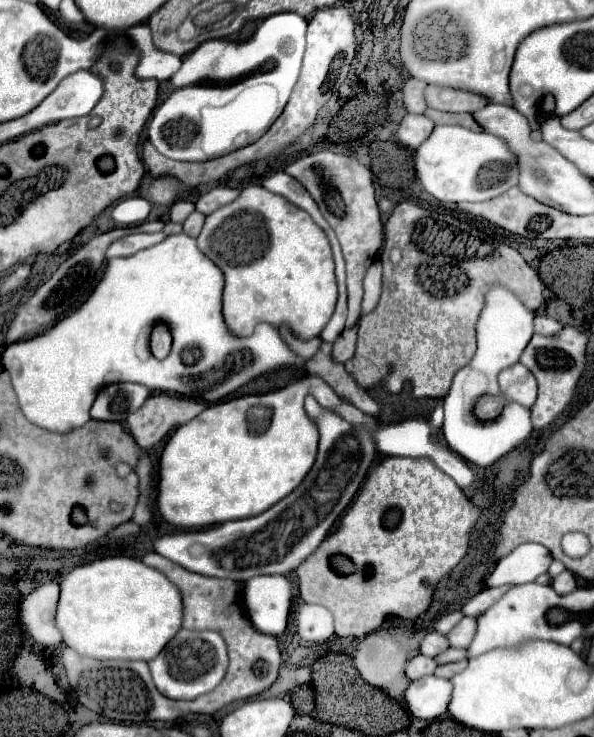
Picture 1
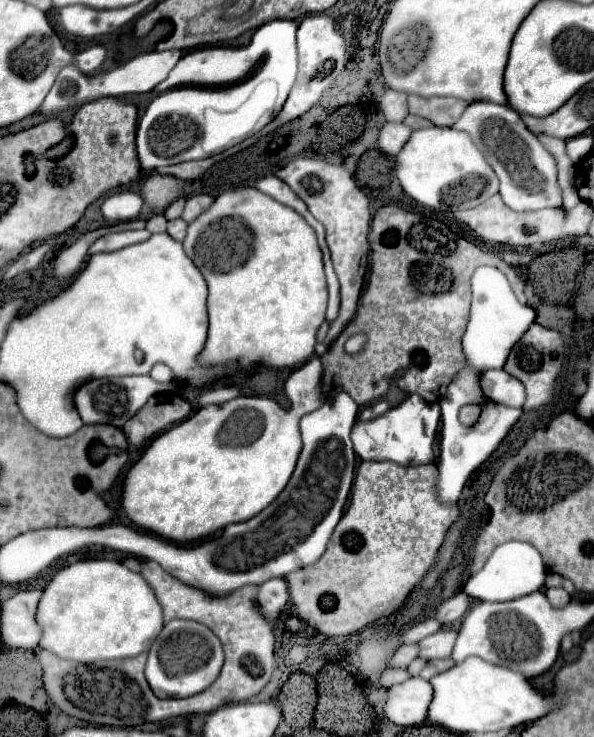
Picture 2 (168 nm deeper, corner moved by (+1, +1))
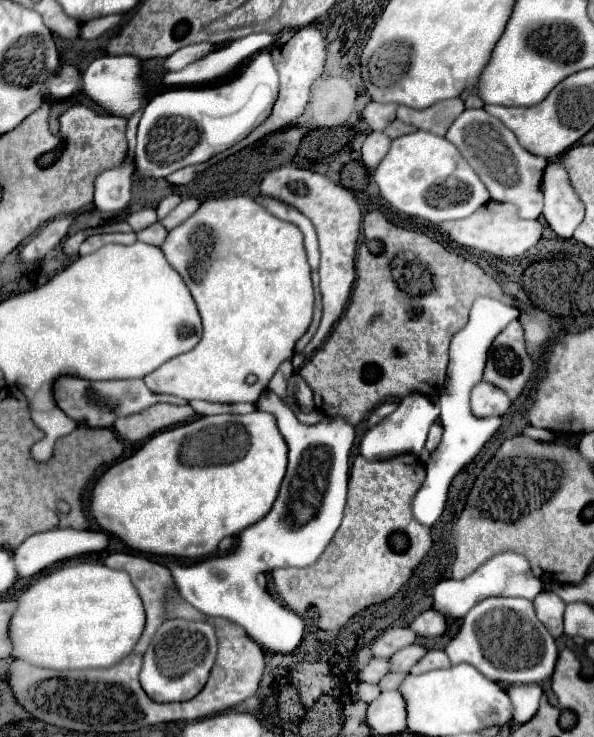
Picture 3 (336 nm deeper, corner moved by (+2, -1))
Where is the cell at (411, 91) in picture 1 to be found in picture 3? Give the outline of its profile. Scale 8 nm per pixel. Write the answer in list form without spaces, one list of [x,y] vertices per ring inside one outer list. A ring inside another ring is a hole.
[[[369,102],[363,110],[363,120],[369,124],[371,130],[385,130],[397,114],[397,104],[379,104]]]

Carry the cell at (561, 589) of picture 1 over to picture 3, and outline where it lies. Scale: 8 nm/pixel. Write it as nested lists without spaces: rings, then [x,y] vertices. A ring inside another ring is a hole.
[[[541,592],[533,600],[535,612],[539,620],[547,626],[553,638],[559,638],[563,634],[563,612],[565,612],[565,602],[553,594],[553,592]]]

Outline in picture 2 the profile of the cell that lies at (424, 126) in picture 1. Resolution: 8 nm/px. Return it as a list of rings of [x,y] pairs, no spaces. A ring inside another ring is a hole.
[[[388,122],[382,126],[380,134],[378,134],[378,144],[376,148],[386,154],[388,158],[396,156],[400,152],[400,148],[408,142],[412,130],[408,126],[404,126],[402,122]]]

